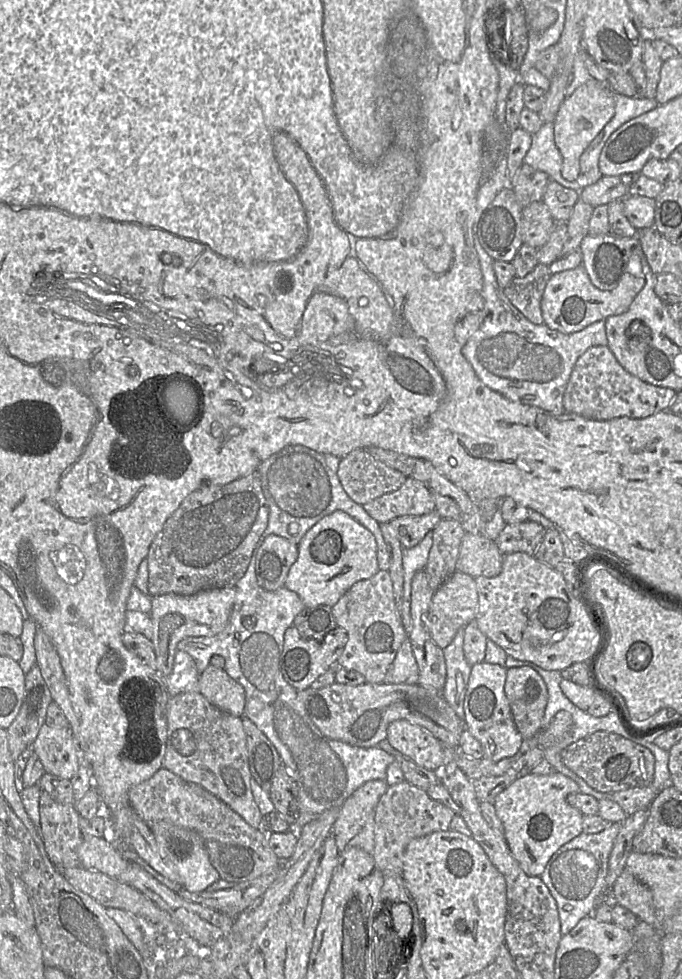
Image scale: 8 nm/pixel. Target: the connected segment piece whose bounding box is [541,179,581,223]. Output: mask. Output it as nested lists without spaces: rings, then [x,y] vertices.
[[[550,179],[541,201],[547,205],[556,222],[567,223],[575,204],[580,199],[580,191],[566,188]]]

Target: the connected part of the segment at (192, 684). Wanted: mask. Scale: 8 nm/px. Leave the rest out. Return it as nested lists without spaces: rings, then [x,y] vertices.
[[[178,650],[172,672],[164,682],[169,695],[174,697],[181,693],[198,692],[199,678],[195,660],[188,653]]]

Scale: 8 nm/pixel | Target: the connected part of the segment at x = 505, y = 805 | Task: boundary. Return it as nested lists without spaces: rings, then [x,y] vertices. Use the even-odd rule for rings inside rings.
[[[559,772],[528,774],[516,779],[493,801],[509,850],[526,875],[540,877],[554,853],[582,834],[584,815],[566,801],[568,795],[579,792],[578,783]]]

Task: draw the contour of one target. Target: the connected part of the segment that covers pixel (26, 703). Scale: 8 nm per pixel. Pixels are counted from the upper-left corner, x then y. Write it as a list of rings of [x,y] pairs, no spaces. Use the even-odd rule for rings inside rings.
[[[34,665],[25,674],[25,697],[20,711],[9,728],[7,728],[9,750],[14,761],[17,761],[25,751],[31,750],[40,729],[46,724],[47,709],[52,702],[51,691],[43,679],[38,665]]]

